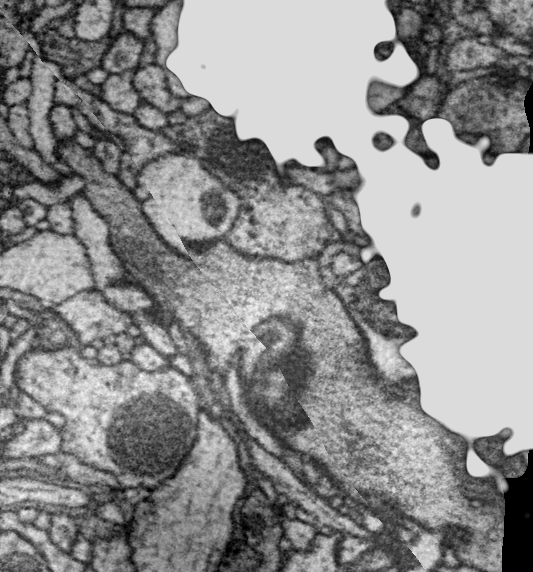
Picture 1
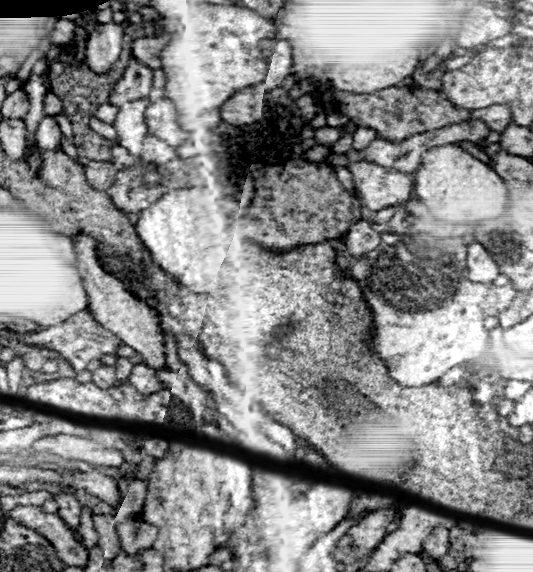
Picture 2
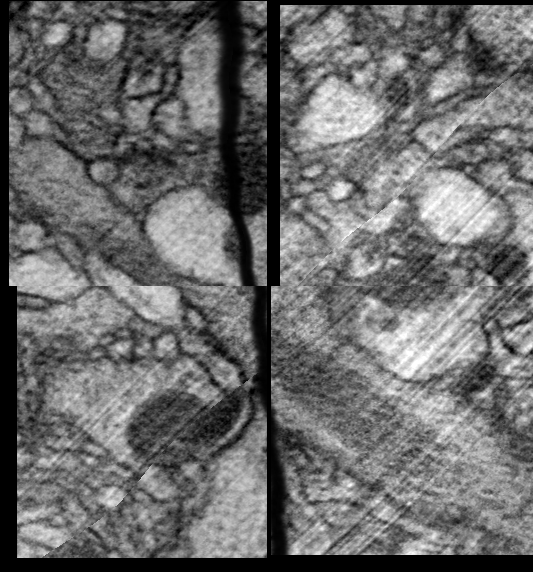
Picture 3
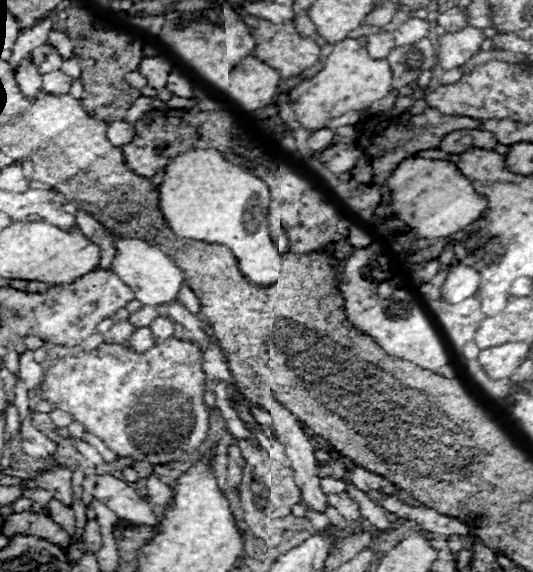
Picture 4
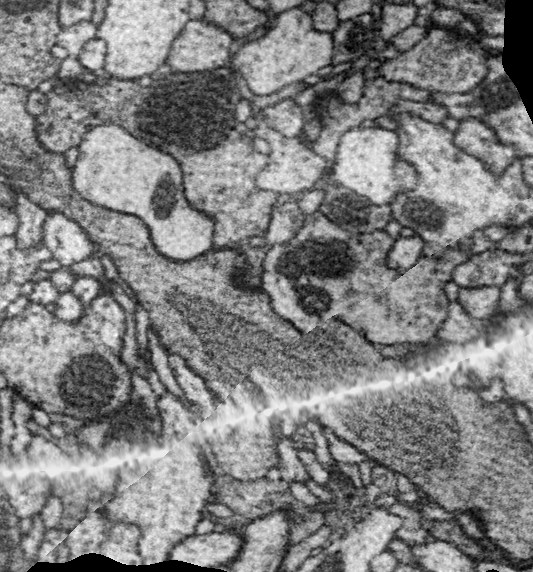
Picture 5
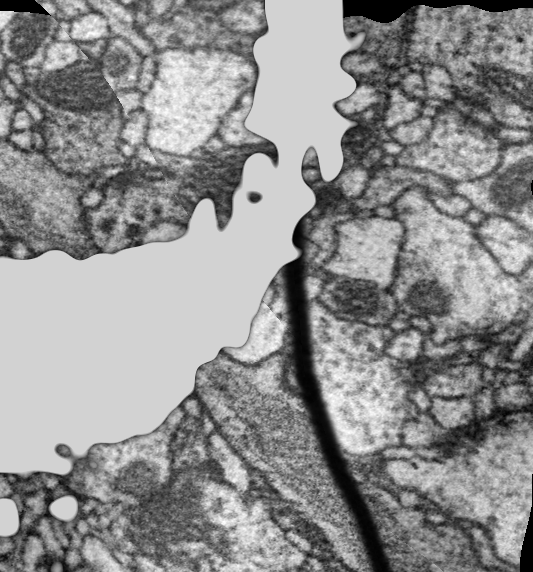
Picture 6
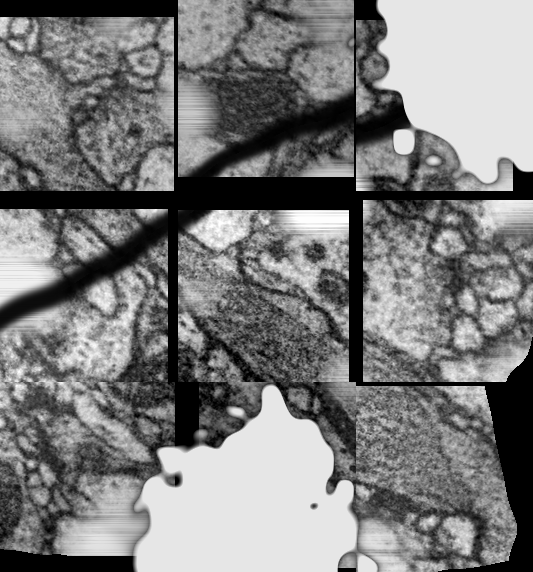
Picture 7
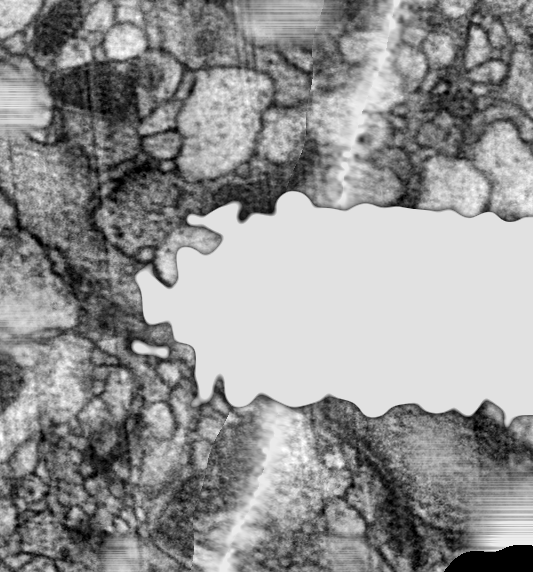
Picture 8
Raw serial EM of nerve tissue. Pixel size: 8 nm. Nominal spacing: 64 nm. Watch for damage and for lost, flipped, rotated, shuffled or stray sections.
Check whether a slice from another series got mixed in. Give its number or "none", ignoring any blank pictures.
none

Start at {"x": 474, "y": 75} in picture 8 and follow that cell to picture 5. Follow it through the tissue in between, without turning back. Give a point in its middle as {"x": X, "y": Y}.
{"x": 405, "y": 42}

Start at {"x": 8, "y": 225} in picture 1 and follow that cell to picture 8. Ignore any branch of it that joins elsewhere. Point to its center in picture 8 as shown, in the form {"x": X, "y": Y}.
{"x": 0, "y": 216}

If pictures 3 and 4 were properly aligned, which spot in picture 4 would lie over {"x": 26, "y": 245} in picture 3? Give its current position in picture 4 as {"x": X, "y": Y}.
{"x": 40, "y": 212}

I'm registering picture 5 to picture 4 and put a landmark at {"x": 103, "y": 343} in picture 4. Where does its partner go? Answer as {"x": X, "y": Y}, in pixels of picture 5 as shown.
{"x": 30, "y": 304}

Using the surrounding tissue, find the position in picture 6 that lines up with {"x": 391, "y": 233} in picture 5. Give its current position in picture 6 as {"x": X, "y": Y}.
{"x": 396, "y": 321}

